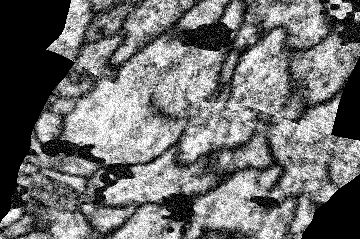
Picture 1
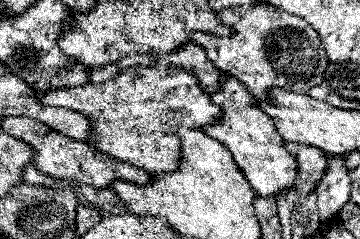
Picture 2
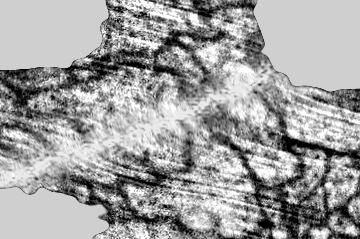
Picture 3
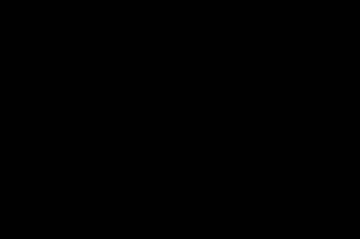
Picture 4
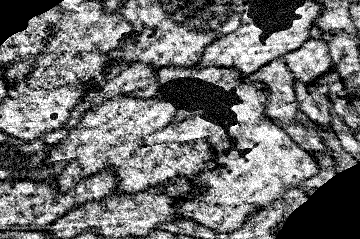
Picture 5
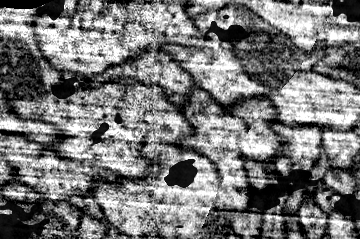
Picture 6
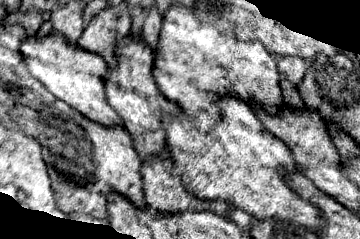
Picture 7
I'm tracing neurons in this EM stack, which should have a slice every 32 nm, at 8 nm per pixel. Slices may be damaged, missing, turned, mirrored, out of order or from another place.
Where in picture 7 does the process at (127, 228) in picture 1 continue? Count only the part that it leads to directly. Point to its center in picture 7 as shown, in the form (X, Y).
(77, 78)

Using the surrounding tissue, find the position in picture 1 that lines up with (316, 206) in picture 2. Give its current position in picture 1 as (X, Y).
(66, 211)

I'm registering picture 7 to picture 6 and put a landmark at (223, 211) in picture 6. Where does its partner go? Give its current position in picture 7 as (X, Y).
(198, 9)

